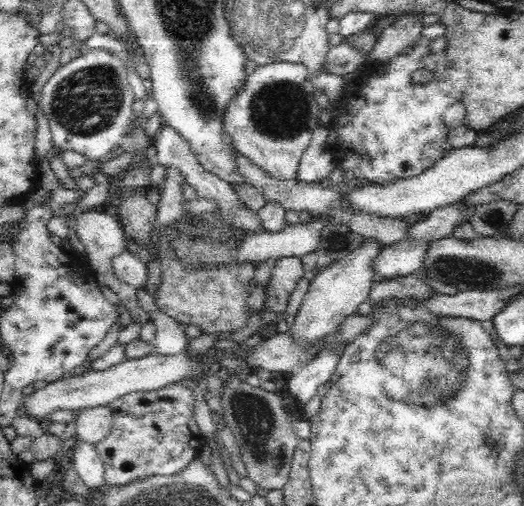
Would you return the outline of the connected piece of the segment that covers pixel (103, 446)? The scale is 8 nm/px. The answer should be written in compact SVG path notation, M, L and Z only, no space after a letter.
M168 385L150 392L130 392L107 404L113 412L108 436L95 445L104 463L107 486L124 486L150 476L172 476L199 456L209 440L202 436L193 417L193 391Z

